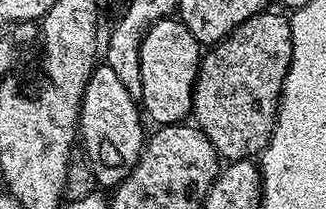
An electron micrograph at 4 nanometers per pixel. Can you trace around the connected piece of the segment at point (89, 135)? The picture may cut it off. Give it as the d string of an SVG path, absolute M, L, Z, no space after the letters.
M106 65L94 67L81 98L79 143L85 146L83 154L102 188L116 187L129 176L139 161L141 148L145 146L147 138L147 131L141 128L141 119L143 115L138 100L133 99L126 86L115 77L114 70Z

